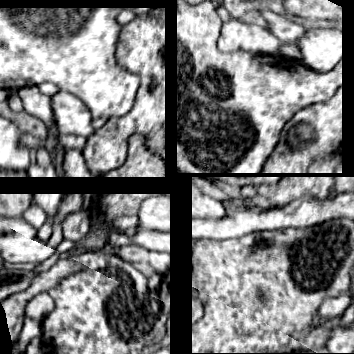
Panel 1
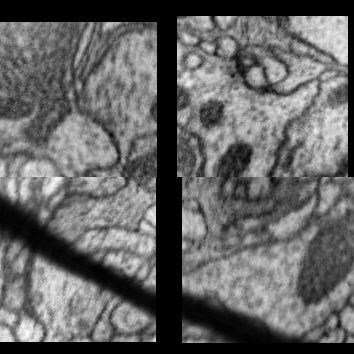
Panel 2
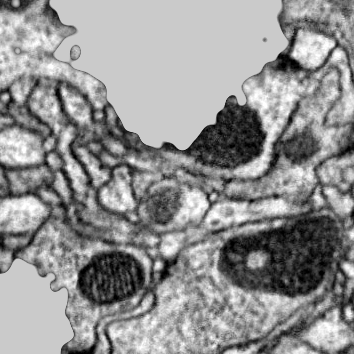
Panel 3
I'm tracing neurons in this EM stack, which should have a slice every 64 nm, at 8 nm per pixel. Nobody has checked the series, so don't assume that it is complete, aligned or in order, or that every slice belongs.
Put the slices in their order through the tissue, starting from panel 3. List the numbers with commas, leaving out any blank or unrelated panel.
3, 1, 2

